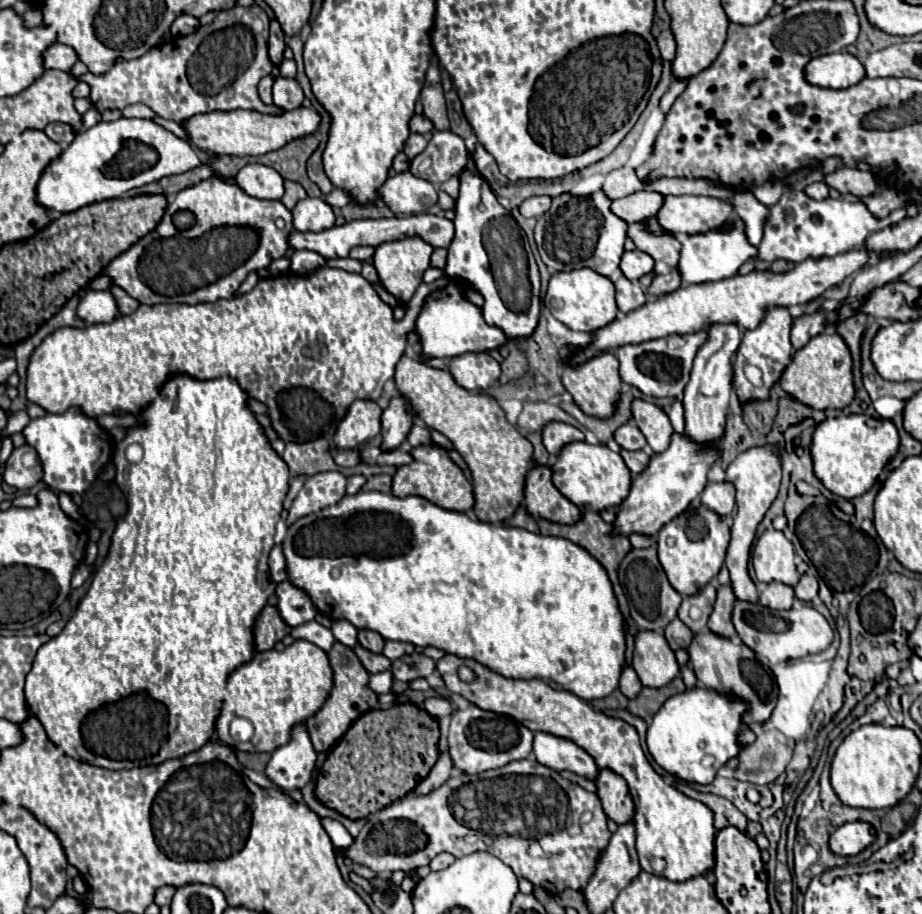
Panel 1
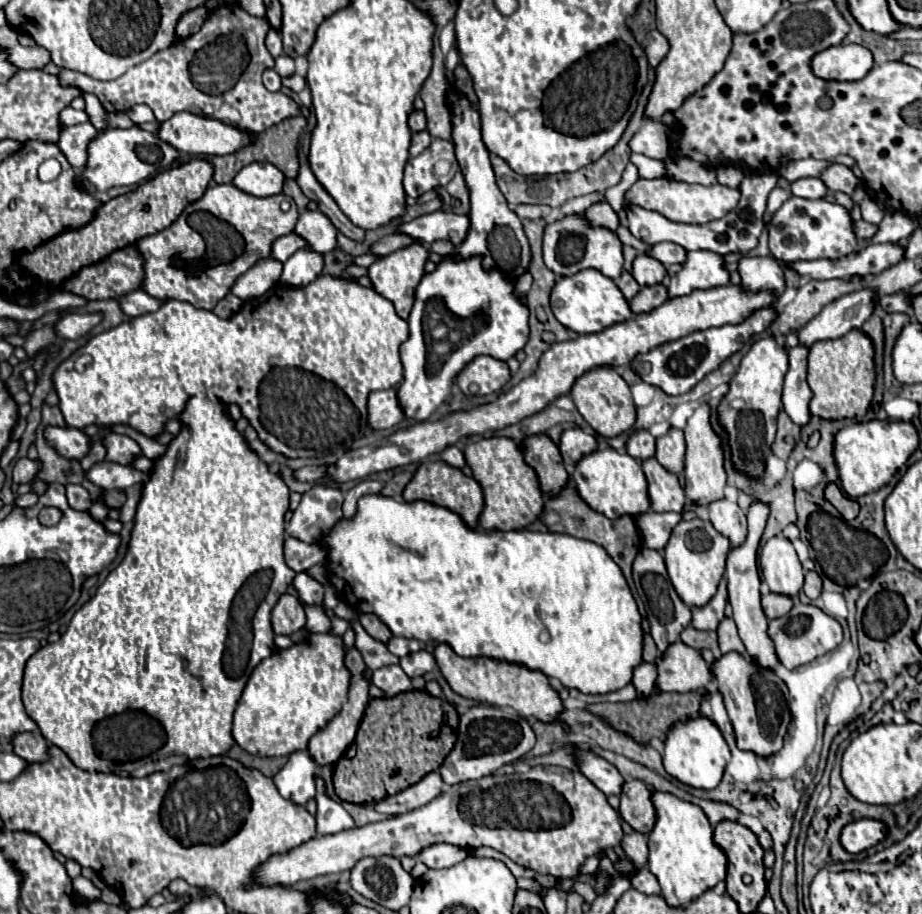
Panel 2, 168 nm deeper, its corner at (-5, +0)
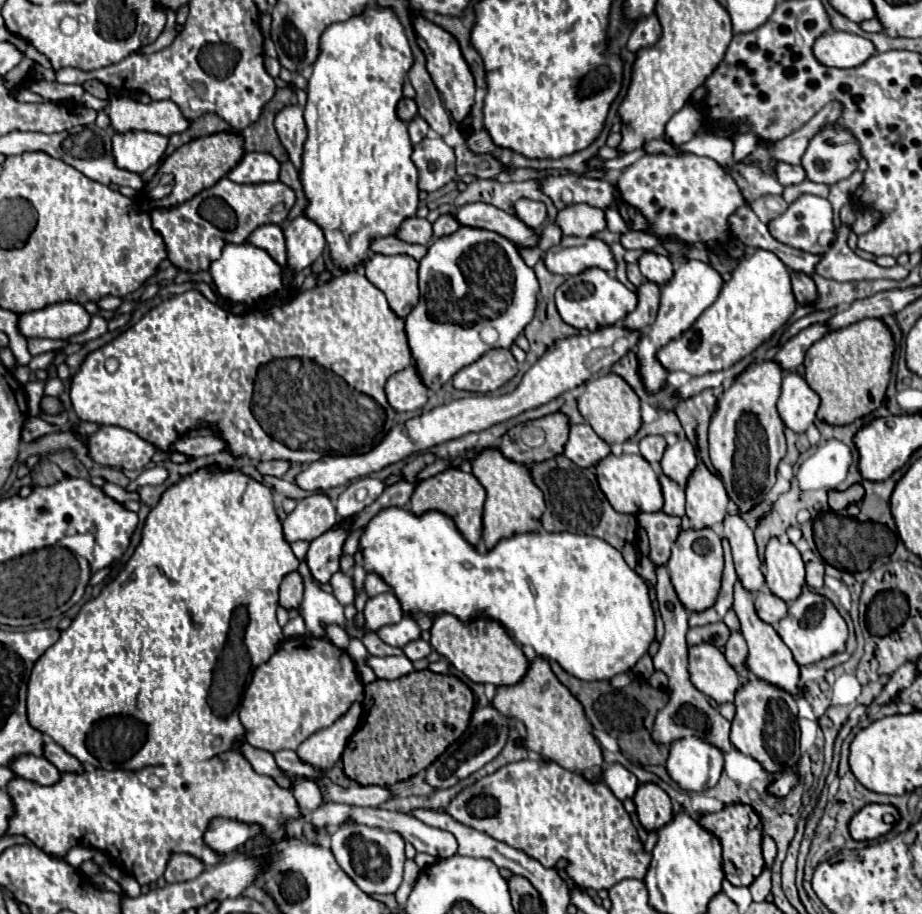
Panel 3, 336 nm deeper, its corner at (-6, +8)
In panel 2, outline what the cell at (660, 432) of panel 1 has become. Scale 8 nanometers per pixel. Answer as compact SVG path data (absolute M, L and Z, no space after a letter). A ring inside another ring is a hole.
M673 429L665 437L657 439L655 459L671 473L683 473L683 455L685 455L685 439L683 431Z

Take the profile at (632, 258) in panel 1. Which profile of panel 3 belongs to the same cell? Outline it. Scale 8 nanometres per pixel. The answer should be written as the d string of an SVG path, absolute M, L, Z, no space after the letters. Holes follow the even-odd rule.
M644 251L642 257L638 259L638 265L640 265L642 275L652 283L664 285L664 283L668 283L668 279L672 279L674 265L664 255L658 255L654 251Z

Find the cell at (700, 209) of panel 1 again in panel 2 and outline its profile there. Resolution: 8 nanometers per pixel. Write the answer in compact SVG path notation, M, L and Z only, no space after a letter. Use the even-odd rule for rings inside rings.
M639 177L631 185L631 189L625 193L625 199L629 203L635 203L635 205L649 209L649 211L657 211L675 223L709 223L709 221L721 219L737 205L739 197L741 197L739 189L703 187L697 183L675 181L671 177L655 177L655 179Z

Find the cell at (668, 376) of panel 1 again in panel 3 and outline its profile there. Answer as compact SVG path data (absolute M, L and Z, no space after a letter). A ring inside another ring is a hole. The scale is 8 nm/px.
M734 239L730 243L734 245L728 249L728 255L738 261L732 271L732 279L724 283L720 299L716 299L716 303L712 303L712 307L708 307L708 311L704 311L688 331L684 331L678 339L672 339L656 353L656 359L666 371L684 371L698 377L710 371L728 369L770 339L774 331L780 329L796 311L798 303L790 287L788 267L770 251L756 249L754 255L746 257L740 241ZM716 343L722 345L722 355L714 359L710 355L710 347Z

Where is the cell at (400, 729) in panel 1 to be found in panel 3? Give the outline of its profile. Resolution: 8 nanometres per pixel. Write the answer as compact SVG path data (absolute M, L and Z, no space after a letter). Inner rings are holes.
M426 669L396 681L368 683L362 707L360 729L350 737L342 755L344 773L360 785L386 787L424 771L466 731L474 695L460 679Z

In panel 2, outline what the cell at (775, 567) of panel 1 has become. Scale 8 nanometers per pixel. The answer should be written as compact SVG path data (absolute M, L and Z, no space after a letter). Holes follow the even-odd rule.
M771 537L761 549L759 565L773 593L797 599L803 587L803 568L789 539Z

